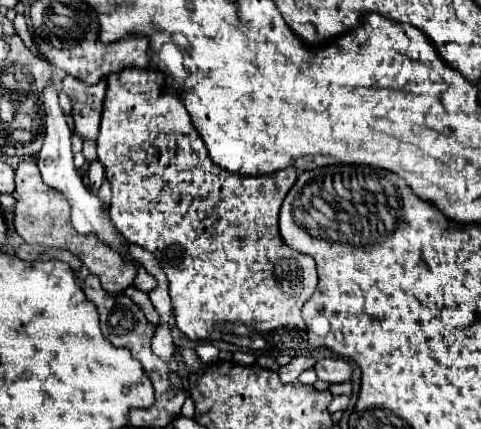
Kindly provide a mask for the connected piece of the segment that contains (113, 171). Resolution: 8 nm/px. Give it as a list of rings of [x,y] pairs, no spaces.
[[[126,68],[122,72],[116,72],[114,76],[108,76],[108,88],[106,88],[106,100],[104,100],[104,110],[102,110],[102,124],[100,124],[100,136],[98,136],[98,160],[106,168],[106,180],[112,186],[112,202],[110,202],[110,218],[114,226],[134,244],[146,248],[156,256],[160,262],[164,274],[168,276],[170,282],[170,296],[172,296],[172,306],[174,306],[174,318],[178,328],[190,338],[190,340],[222,340],[228,344],[234,344],[242,350],[250,352],[262,352],[272,358],[278,354],[292,354],[292,356],[308,356],[314,354],[314,348],[308,344],[308,332],[306,332],[306,322],[302,318],[302,306],[304,302],[314,294],[316,290],[316,264],[310,260],[308,254],[300,254],[292,250],[290,246],[284,244],[280,230],[278,230],[278,212],[282,206],[284,196],[288,190],[294,186],[298,178],[296,168],[284,168],[278,174],[272,176],[238,176],[234,172],[226,172],[224,168],[216,166],[208,152],[204,142],[200,140],[196,128],[192,126],[190,114],[186,112],[182,100],[172,94],[164,92],[166,76],[156,70],[144,70],[144,68]]]

